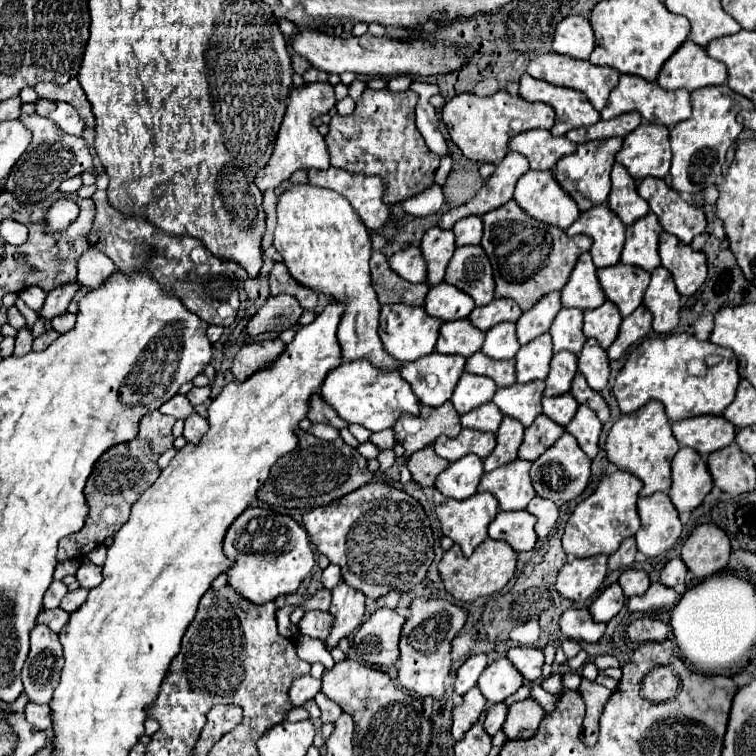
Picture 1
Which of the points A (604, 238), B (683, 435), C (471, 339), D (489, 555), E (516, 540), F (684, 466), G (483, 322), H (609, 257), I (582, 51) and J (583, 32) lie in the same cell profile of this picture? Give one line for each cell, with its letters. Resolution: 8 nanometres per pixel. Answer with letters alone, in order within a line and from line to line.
A H
B
C
D
E
F
G
I J

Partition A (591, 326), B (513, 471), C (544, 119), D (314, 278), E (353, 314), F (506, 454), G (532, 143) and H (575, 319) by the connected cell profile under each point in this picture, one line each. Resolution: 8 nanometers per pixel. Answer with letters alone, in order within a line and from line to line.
A
B
C
D E
F
G
H

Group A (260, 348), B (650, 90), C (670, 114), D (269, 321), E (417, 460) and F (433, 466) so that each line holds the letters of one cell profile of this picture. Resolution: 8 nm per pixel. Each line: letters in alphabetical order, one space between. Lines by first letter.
A
B C
D
E F

